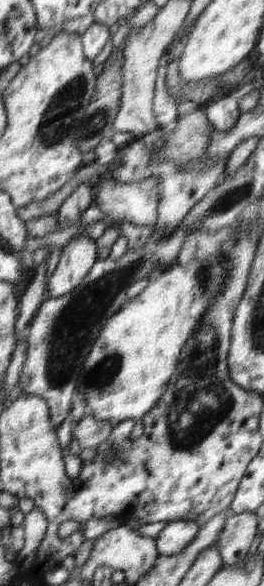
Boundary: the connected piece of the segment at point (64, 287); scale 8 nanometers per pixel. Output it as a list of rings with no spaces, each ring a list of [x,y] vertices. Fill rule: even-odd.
[[[81,234],[62,247],[55,271],[47,282],[47,297],[61,297],[75,291],[97,261],[93,238]]]

